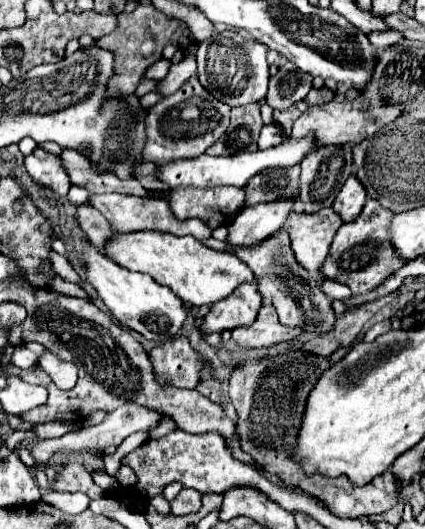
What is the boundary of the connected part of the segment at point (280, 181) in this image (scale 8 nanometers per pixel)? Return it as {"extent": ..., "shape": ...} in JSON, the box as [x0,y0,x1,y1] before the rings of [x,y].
{"extent":[242,166,300,208],"shape":[[[292,166],[292,168],[282,168],[282,170],[262,170],[262,174],[256,174],[254,178],[250,178],[250,182],[244,186],[246,190],[246,206],[242,208],[250,208],[250,206],[256,206],[260,202],[274,202],[274,200],[284,200],[284,198],[290,198],[290,200],[296,200],[300,190],[300,166]]]}

